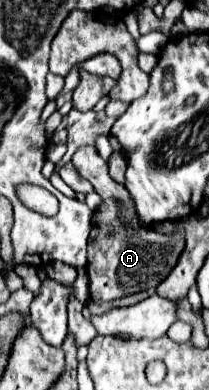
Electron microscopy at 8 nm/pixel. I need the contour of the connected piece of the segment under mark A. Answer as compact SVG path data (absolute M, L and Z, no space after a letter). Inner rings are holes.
M81 147L73 155L73 165L79 175L85 177L101 195L101 217L91 219L93 227L89 237L87 275L91 299L97 303L109 303L149 287L157 287L171 273L183 253L183 223L175 223L173 235L157 235L143 225L129 191L109 177L107 163L97 155L95 147Z

